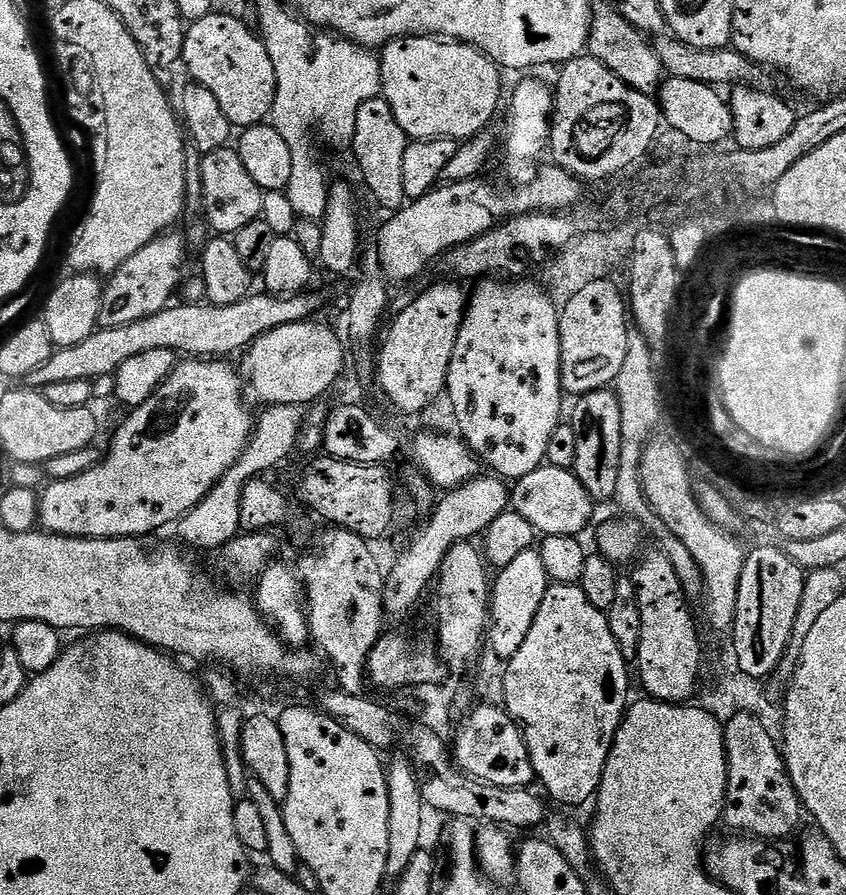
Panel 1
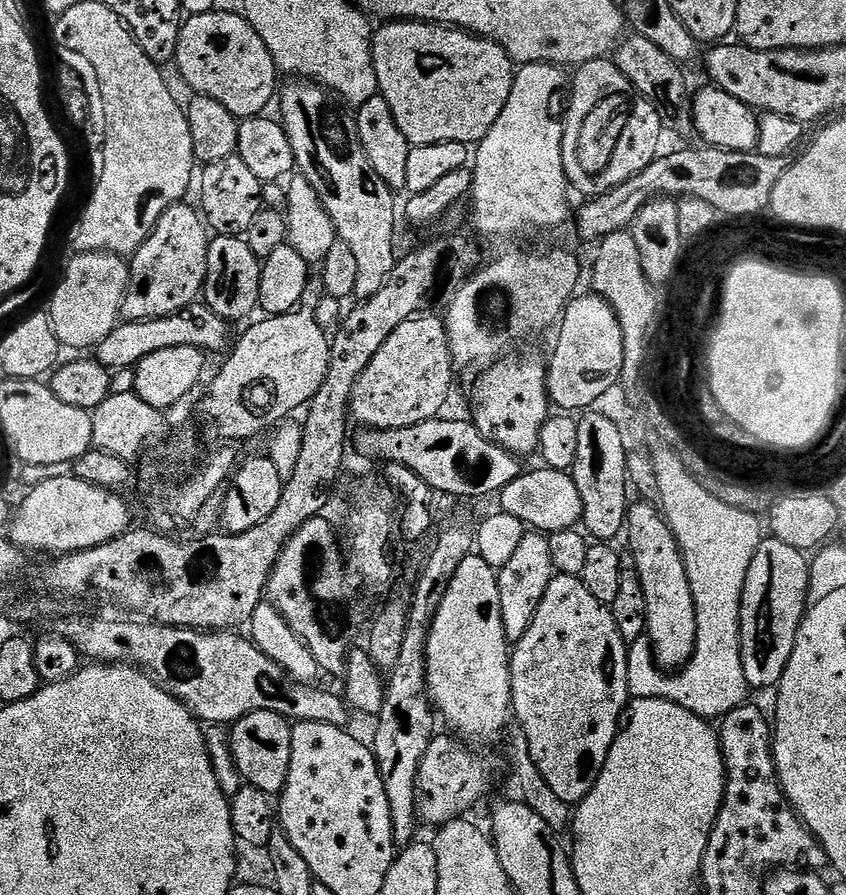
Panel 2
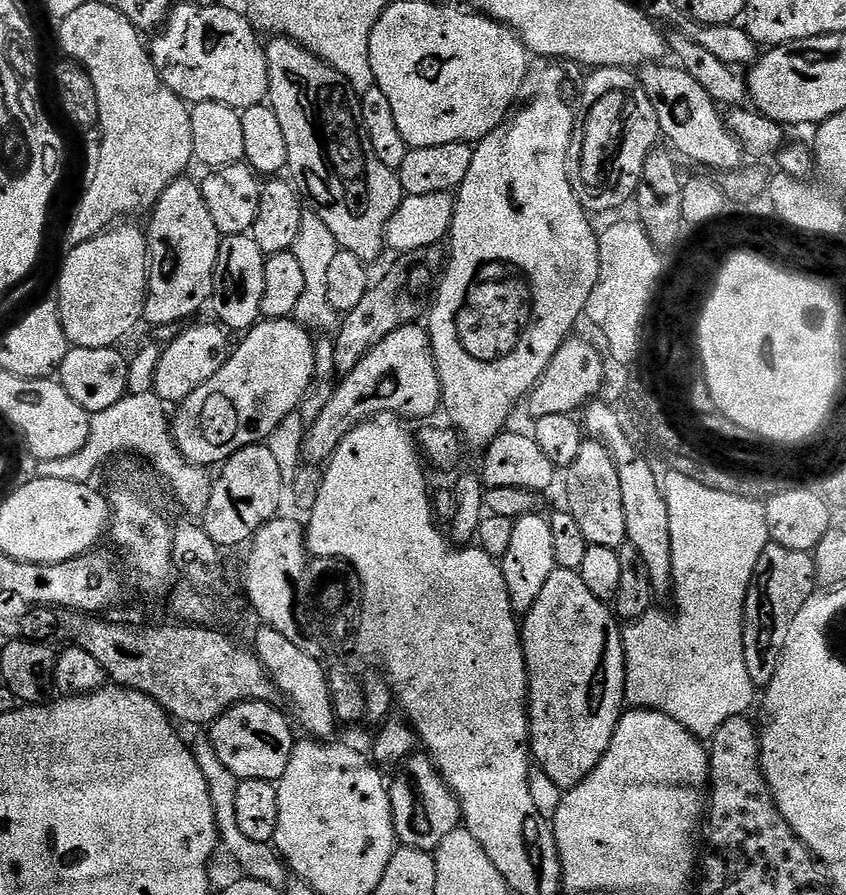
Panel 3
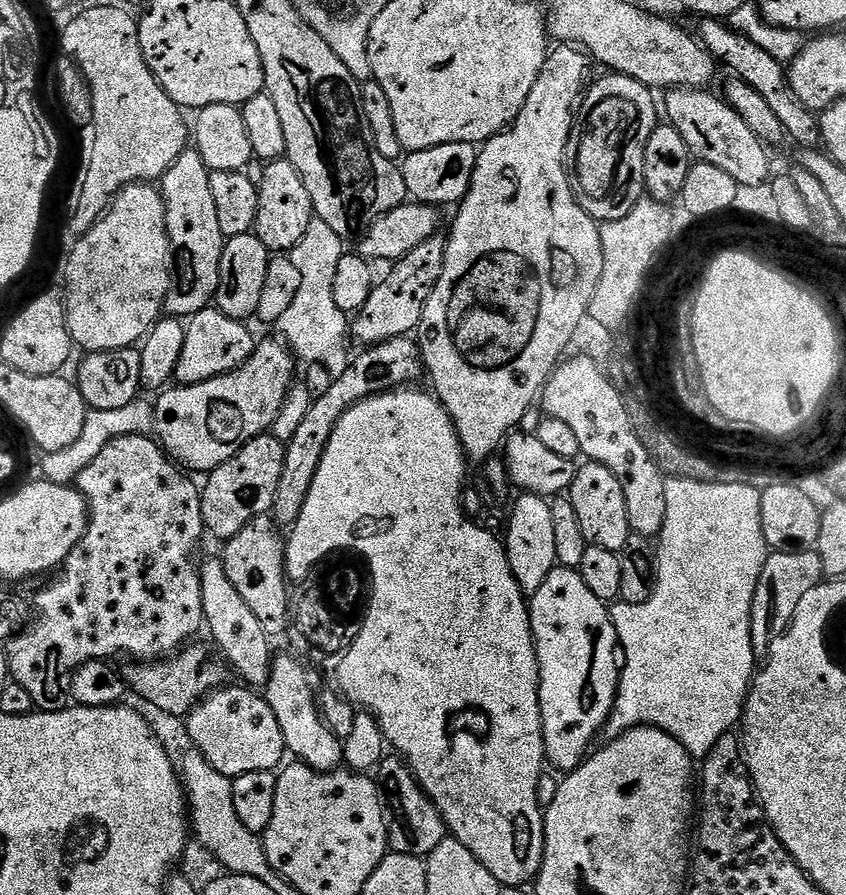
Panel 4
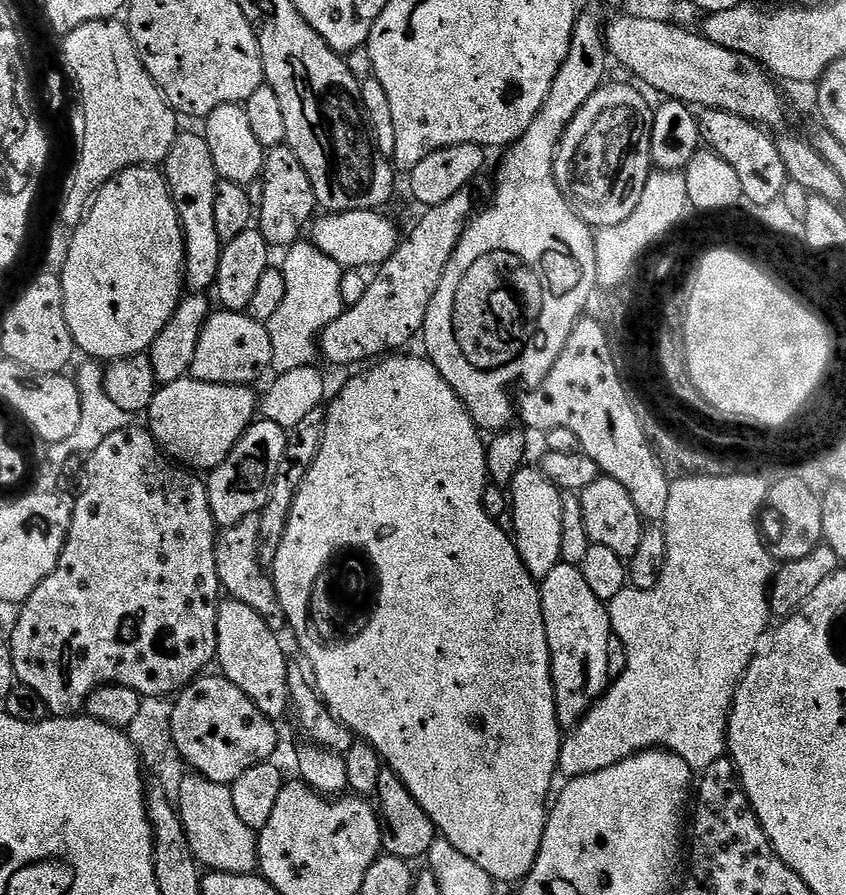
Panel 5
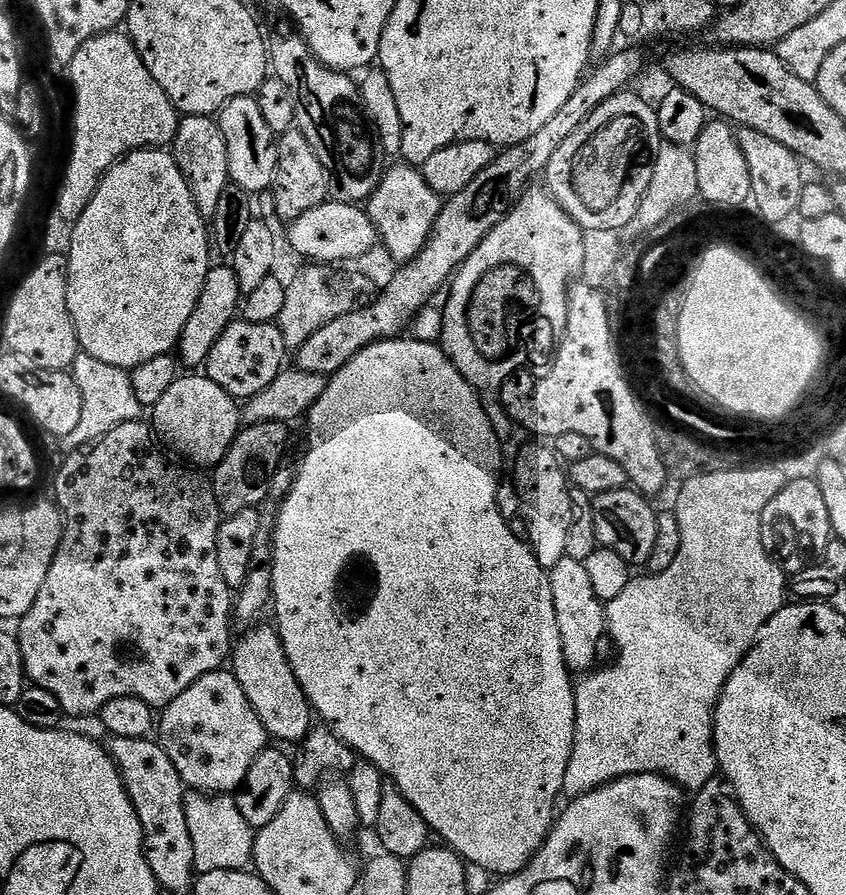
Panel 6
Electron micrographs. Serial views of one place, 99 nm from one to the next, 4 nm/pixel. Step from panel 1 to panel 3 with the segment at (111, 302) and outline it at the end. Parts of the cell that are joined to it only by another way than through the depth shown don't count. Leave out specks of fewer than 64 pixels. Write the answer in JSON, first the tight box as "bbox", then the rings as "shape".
{"bbox":[144,179,222,326],"shape":[[[188,179],[166,186],[150,213],[152,221],[146,224],[148,297],[144,320],[152,326],[180,326],[191,321],[195,312],[209,307],[214,290],[214,266],[222,237],[218,226],[214,226],[214,218],[210,218],[199,183]]]}

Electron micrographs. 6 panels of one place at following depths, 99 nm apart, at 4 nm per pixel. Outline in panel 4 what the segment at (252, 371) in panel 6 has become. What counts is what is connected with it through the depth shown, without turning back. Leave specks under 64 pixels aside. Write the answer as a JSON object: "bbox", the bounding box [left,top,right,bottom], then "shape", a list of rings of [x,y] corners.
{"bbox":[175,306,257,386],"shape":[[[215,306],[203,308],[196,316],[187,321],[185,341],[182,352],[178,357],[175,372],[175,383],[183,386],[186,384],[201,384],[210,378],[218,378],[235,368],[241,368],[256,349],[257,337],[252,337],[249,325],[243,320],[235,320],[222,314]]]}

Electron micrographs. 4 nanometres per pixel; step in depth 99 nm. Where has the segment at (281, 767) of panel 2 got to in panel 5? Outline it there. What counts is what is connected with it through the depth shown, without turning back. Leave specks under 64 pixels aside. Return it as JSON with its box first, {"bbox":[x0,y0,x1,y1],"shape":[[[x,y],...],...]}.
{"bbox":[173,675,277,785],"shape":[[[201,675],[192,681],[175,697],[173,703],[173,740],[185,765],[193,773],[205,776],[210,782],[232,785],[234,781],[246,774],[254,766],[271,761],[276,752],[276,728],[277,725],[234,686],[234,682],[224,679],[223,675]]]}

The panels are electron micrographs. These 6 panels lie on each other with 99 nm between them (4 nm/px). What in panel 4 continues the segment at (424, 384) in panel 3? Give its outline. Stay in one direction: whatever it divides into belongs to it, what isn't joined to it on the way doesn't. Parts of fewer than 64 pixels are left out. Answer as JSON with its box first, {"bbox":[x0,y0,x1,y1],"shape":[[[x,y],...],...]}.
{"bbox":[270,336,425,529],"shape":[[[399,336],[382,344],[365,347],[360,357],[353,359],[348,365],[346,374],[335,377],[332,385],[324,393],[313,399],[306,418],[294,433],[294,438],[286,442],[284,449],[284,465],[282,478],[278,482],[278,494],[272,503],[270,513],[281,529],[291,529],[296,523],[298,514],[306,502],[306,494],[310,494],[310,486],[314,482],[314,474],[318,474],[318,466],[322,462],[322,454],[326,454],[330,434],[334,434],[334,426],[360,400],[367,396],[379,396],[382,392],[390,392],[417,383],[419,376],[425,375],[424,360],[420,356],[420,345],[408,336]]]}

